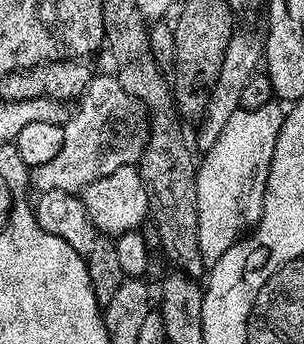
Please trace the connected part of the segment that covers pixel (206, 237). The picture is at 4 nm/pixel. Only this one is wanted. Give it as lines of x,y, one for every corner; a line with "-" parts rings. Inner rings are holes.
278,103
252,111
248,114
251,129
237,123
226,125
220,139
205,152
203,157
206,158
203,161
201,158
197,166
196,211
200,227
200,251
208,263
218,261
228,247
241,241
244,234
262,218
272,151
276,151
283,116
283,106

